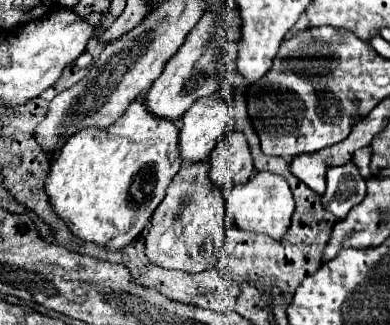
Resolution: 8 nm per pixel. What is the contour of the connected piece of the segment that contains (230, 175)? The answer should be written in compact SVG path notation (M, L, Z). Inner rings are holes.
M229 132L225 138L213 148L209 156L209 178L215 186L221 188L223 198L229 198L229 186L233 182L243 182L251 178L255 166L251 158L251 150L243 132Z

